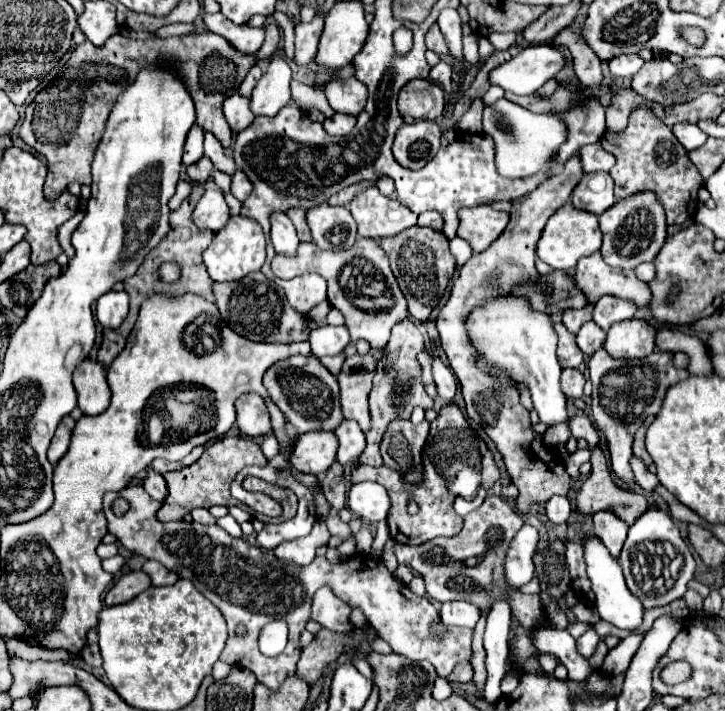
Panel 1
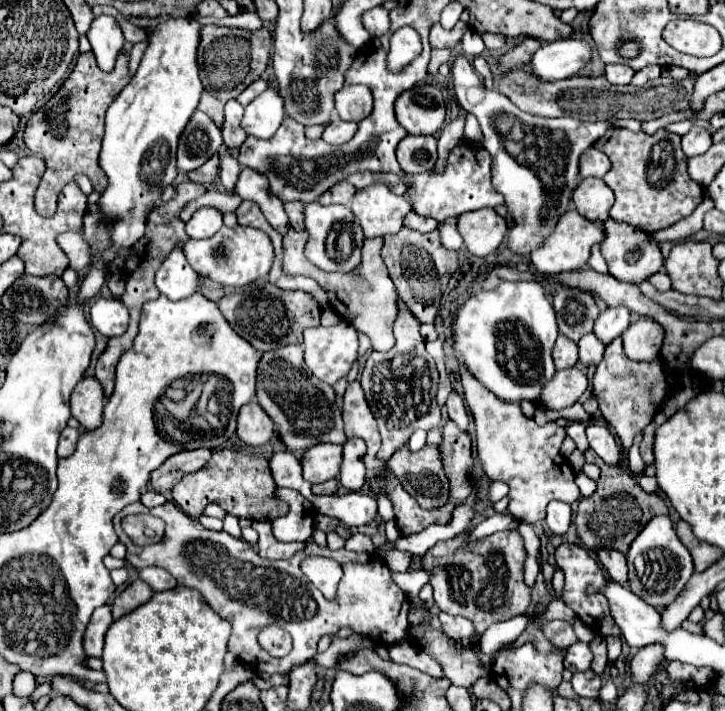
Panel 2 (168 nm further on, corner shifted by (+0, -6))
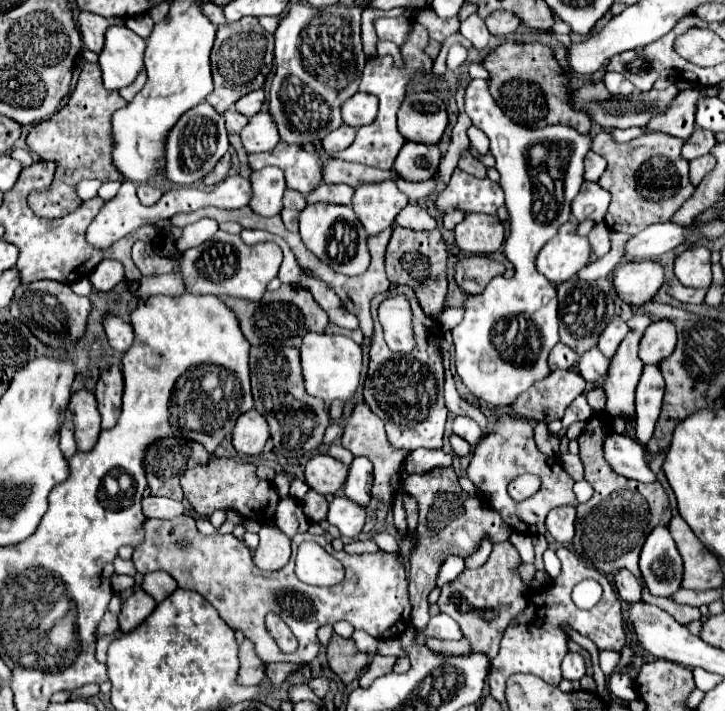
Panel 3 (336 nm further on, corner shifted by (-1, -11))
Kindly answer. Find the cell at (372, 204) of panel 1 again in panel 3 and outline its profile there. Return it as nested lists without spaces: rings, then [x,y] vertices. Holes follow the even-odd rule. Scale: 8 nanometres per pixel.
[[[393,181],[361,183],[355,187],[353,211],[363,223],[367,235],[377,235],[391,227],[397,213],[409,203],[407,195]]]

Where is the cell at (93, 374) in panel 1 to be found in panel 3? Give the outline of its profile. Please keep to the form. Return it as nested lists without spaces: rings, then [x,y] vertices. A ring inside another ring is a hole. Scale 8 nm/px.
[[[77,391],[71,401],[69,409],[73,413],[73,425],[75,425],[75,439],[77,439],[77,449],[79,451],[89,451],[93,449],[101,425],[99,425],[99,411],[97,411],[97,401],[91,391]]]

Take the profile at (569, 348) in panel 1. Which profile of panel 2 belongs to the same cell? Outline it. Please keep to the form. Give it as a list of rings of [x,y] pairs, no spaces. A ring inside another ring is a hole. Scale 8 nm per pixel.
[[[560,334],[556,340],[552,356],[554,356],[556,370],[572,368],[578,362],[578,346],[570,338],[564,338],[564,334]]]

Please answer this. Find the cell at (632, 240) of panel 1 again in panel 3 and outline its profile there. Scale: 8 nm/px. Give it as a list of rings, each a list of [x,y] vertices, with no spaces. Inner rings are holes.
[[[655,261],[621,263],[613,273],[617,295],[631,307],[647,303],[663,285],[663,267]]]

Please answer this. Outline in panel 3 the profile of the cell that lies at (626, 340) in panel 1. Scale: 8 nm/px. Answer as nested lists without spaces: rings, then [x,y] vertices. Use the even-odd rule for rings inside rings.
[[[653,321],[641,343],[639,343],[639,357],[643,363],[651,363],[651,365],[659,365],[661,359],[669,357],[675,349],[677,343],[677,335],[675,335],[675,327],[669,321]]]

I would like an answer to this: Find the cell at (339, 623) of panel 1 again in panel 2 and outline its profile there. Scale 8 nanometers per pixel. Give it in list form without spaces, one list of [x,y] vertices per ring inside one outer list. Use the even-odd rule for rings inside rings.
[[[310,556],[302,560],[302,572],[324,594],[324,598],[336,598],[336,586],[342,578],[342,568],[336,560],[324,556]]]

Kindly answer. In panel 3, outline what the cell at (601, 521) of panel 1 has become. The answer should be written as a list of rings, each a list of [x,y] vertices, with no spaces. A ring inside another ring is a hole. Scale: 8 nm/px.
[[[617,571],[615,573],[615,587],[619,591],[619,597],[627,603],[637,603],[641,601],[641,583],[631,571]]]

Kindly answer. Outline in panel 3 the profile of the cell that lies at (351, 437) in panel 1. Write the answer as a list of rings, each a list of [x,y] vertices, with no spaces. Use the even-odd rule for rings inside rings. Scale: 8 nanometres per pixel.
[[[355,457],[351,469],[349,469],[349,477],[345,481],[345,495],[361,505],[361,507],[367,507],[367,503],[371,501],[371,483],[373,483],[373,471],[371,471],[371,463],[369,459],[363,459],[363,457]]]

